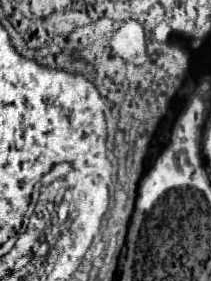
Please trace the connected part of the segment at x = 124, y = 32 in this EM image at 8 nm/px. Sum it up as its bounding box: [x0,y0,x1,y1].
[111,21,147,65]

